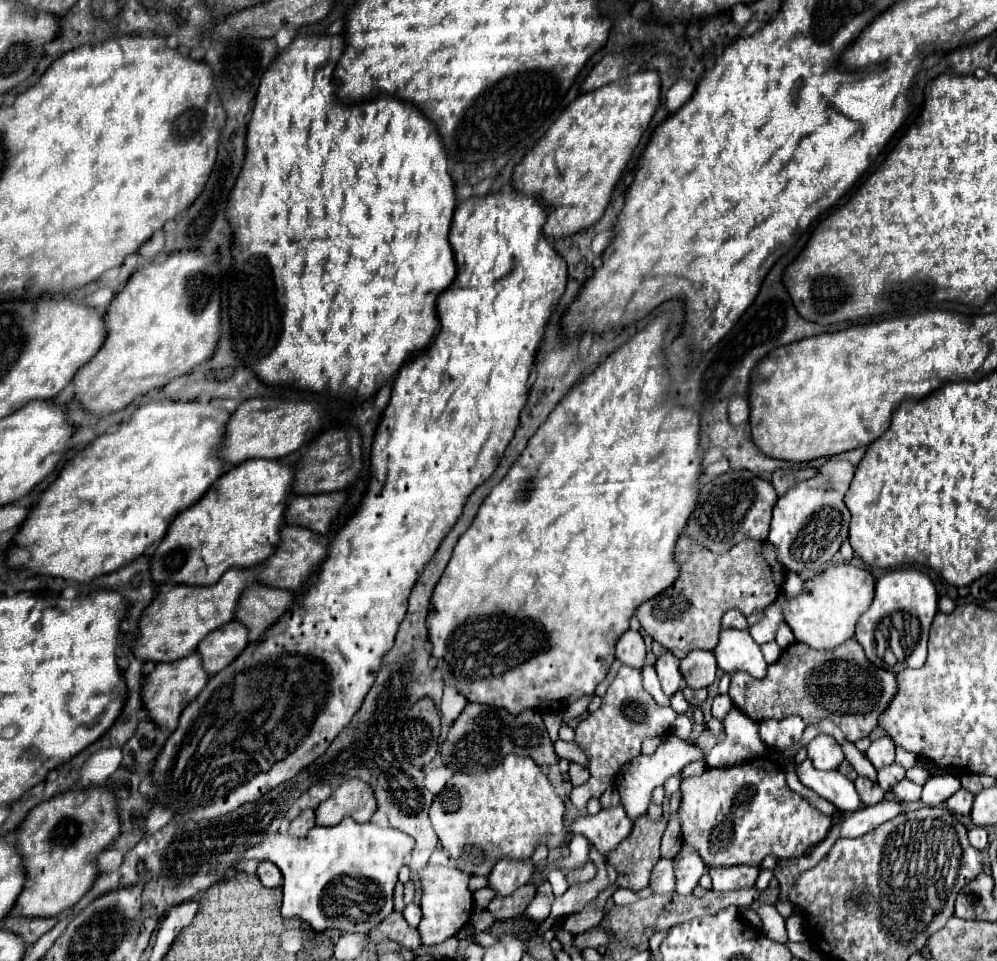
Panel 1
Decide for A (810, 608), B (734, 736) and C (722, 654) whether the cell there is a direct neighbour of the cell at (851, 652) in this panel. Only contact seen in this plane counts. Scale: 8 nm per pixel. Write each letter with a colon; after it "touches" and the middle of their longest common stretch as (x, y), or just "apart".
A: touches (823, 649)
B: touches (745, 714)
C: touches (740, 670)

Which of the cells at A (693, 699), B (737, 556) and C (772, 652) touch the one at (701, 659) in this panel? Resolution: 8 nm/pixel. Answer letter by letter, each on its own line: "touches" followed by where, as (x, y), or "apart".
A: touches (695, 688)
B: touches (694, 649)
C: apart

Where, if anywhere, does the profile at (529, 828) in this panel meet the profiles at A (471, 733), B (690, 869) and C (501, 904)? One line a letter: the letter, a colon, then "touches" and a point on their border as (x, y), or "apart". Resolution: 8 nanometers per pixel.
A: touches (501, 762)
B: apart
C: apart

